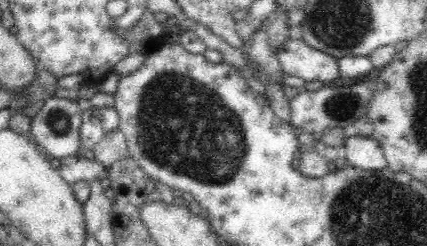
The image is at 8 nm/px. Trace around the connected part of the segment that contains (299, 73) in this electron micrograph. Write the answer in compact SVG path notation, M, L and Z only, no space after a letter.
M287 38L274 49L281 69L304 81L331 82L339 78L337 58L315 50L301 39Z

